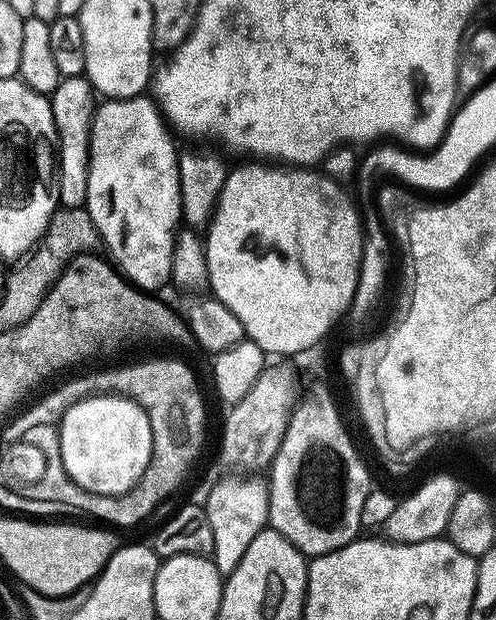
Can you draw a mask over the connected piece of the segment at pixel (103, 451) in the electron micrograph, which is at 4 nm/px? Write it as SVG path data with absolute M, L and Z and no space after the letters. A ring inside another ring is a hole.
M89 395L74 402L60 418L58 432L64 470L86 493L102 497L129 493L154 459L150 419L138 402L125 395Z

